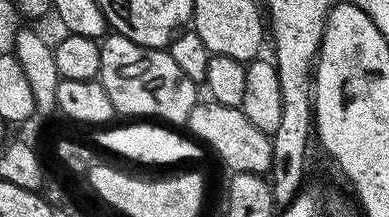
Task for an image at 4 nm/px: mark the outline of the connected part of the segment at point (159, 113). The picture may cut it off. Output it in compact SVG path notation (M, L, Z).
M118 34L104 35L99 49L101 70L97 79L120 117L154 118L171 126L186 125L197 103L197 85L178 68L177 62L173 62L170 51L146 48Z

